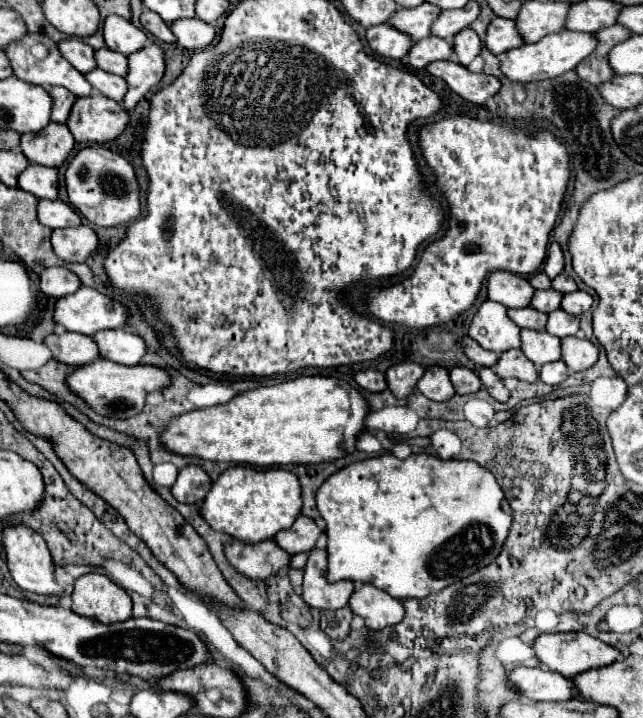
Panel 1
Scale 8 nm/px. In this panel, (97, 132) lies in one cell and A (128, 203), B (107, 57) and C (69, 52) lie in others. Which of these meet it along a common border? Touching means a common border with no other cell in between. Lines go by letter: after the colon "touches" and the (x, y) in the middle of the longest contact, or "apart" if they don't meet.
A: touches (96, 144)
B: apart
C: apart

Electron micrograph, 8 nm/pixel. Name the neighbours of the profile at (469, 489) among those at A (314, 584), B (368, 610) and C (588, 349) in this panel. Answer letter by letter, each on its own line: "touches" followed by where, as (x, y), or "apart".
A: touches (327, 568)
B: touches (380, 589)
C: apart

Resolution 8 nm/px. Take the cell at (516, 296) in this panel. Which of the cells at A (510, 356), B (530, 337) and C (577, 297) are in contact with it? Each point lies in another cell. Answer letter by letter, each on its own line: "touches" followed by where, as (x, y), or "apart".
A: apart
B: apart
C: apart

